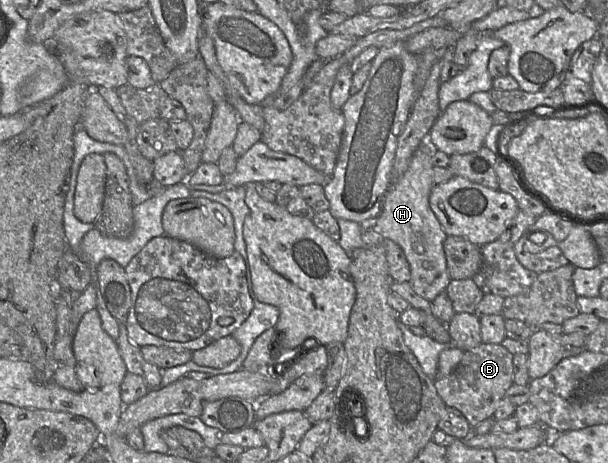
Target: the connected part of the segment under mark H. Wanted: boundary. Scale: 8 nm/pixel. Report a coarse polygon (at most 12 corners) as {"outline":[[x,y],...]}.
{"outline":[[426,142],[391,183],[368,231],[392,240],[413,290],[432,302],[451,281],[447,235],[429,204]]}

